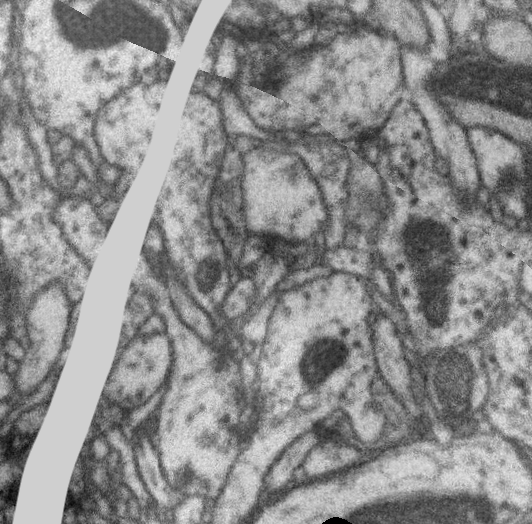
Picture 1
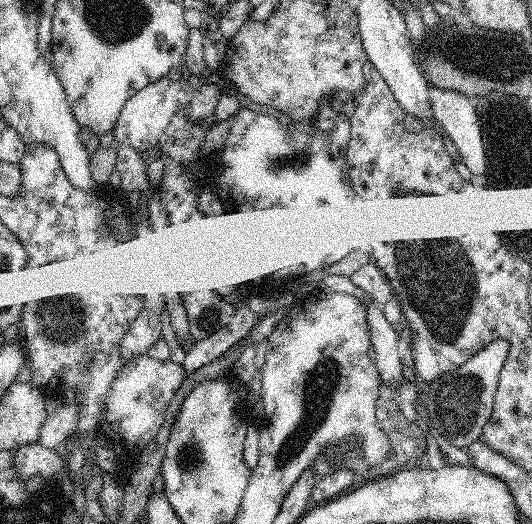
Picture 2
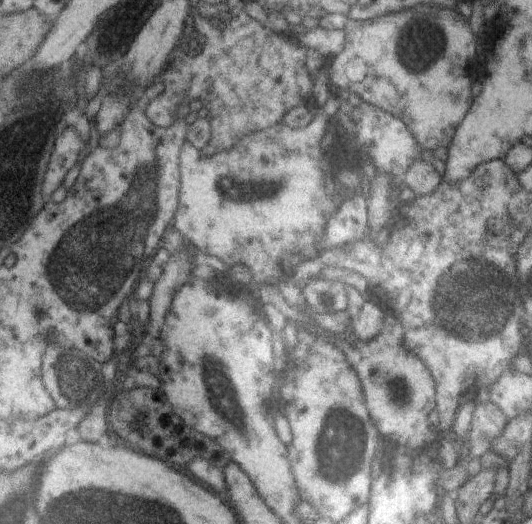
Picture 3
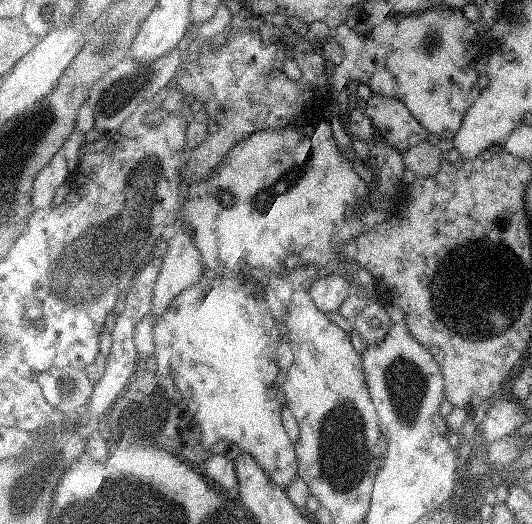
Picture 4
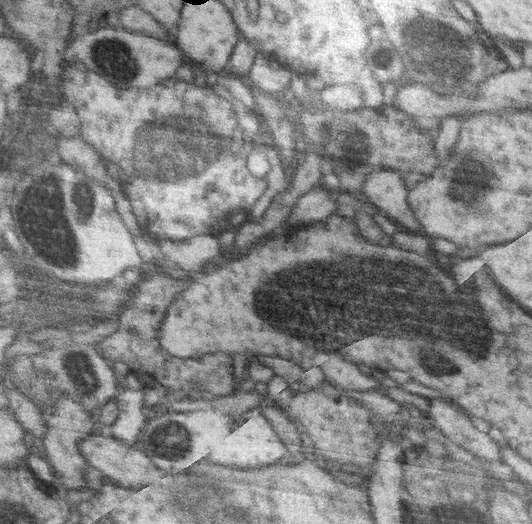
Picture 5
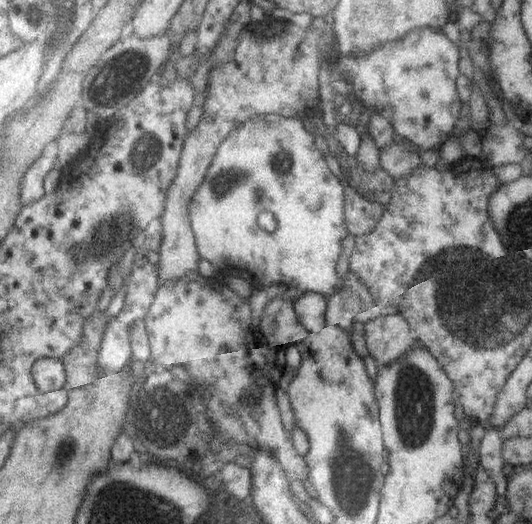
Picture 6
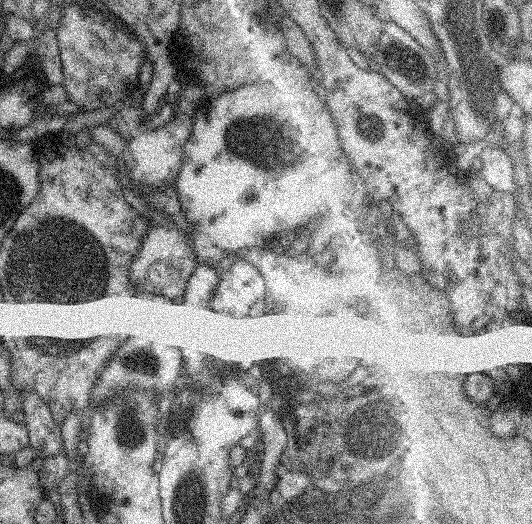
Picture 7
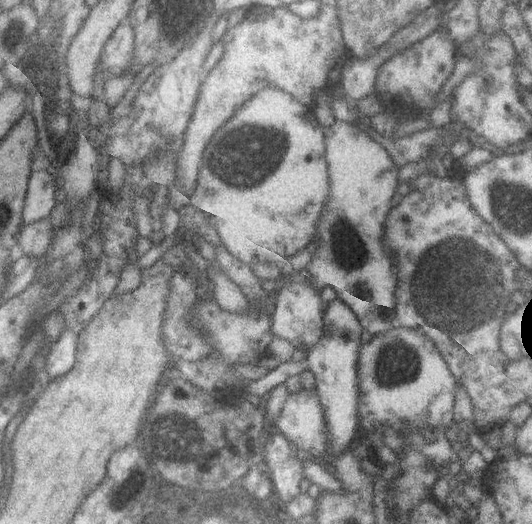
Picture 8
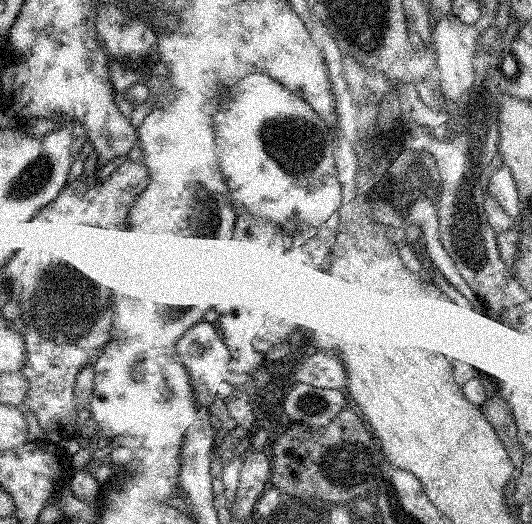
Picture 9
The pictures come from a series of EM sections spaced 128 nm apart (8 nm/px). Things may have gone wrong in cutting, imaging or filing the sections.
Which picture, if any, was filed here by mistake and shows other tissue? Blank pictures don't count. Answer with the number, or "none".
5

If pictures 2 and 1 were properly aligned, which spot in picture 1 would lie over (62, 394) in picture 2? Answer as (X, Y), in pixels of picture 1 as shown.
(24, 357)

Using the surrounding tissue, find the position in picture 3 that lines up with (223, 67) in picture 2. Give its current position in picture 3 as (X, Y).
(306, 86)

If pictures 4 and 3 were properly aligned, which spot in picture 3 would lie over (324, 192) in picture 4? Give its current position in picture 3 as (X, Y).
(318, 202)

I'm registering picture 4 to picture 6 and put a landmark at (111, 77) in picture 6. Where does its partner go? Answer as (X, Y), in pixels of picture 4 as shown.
(119, 83)

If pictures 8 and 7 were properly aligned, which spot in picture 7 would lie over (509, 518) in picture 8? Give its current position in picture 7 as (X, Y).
(31, 520)

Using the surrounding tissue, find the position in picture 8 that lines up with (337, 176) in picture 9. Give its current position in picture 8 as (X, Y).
(194, 183)

